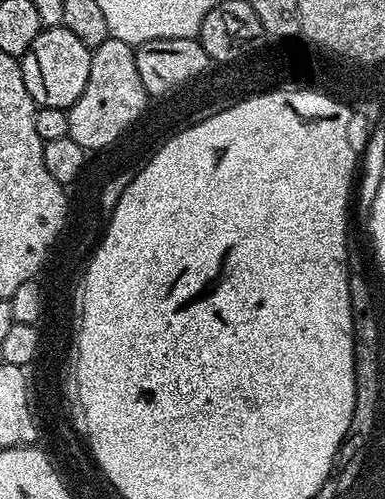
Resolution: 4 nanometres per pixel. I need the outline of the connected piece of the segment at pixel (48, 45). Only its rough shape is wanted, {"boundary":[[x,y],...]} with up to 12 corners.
{"boundary":[[40,29],[21,58],[36,106],[70,109],[89,83],[91,50]]}

